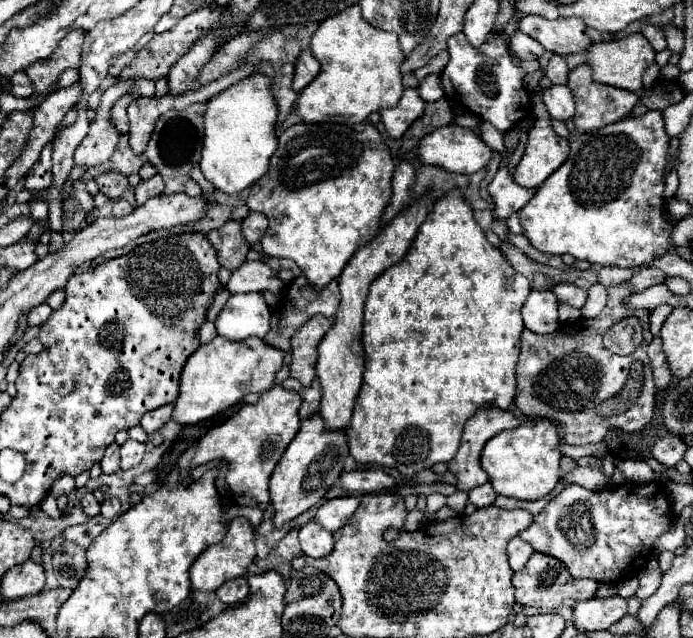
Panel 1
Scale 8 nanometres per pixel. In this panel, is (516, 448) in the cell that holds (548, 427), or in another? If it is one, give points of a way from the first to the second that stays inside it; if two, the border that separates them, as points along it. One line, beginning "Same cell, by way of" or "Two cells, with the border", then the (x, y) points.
Same cell, by way of (541, 429), (529, 449)

